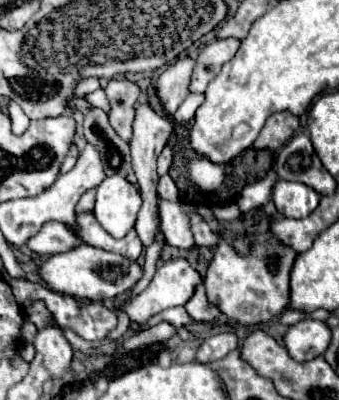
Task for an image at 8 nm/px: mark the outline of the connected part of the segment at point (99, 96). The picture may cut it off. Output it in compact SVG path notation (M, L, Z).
M97 89L95 93L91 93L91 95L87 95L85 97L93 107L99 107L99 109L103 109L105 113L109 113L111 111L111 105L109 105L109 99L107 99L107 95L105 95L105 91L103 89Z

